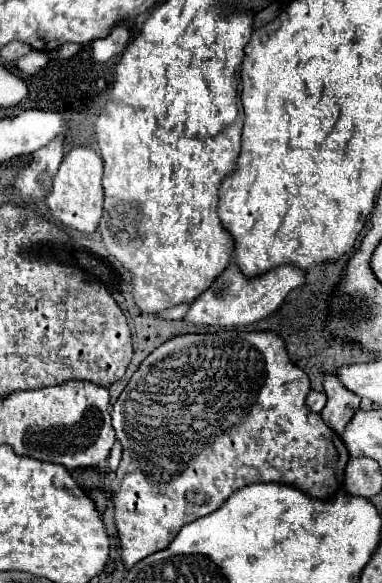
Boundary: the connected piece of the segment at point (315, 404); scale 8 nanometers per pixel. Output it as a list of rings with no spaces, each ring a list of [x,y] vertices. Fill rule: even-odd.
[[[311,390],[307,394],[307,406],[313,410],[313,412],[321,412],[321,408],[325,406],[325,394],[323,392],[317,392],[317,390]]]

